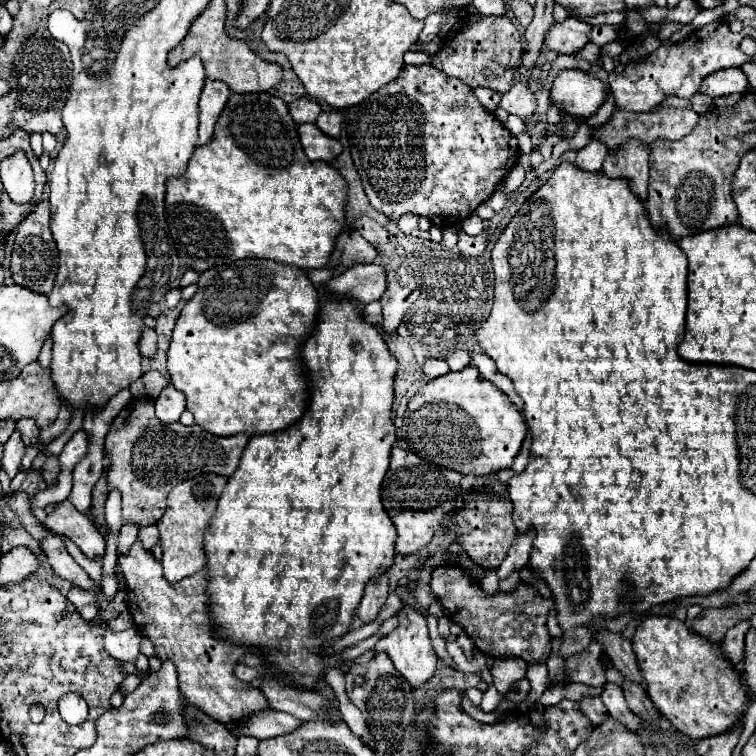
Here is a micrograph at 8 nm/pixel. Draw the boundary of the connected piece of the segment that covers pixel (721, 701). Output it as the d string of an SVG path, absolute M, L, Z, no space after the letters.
M649 616L643 618L633 636L633 650L637 654L639 670L647 682L647 694L657 706L657 710L685 736L691 740L701 740L733 730L743 722L743 716L749 706L749 688L743 686L743 680L737 670L719 656L719 648L703 636L693 634L683 622L673 616Z

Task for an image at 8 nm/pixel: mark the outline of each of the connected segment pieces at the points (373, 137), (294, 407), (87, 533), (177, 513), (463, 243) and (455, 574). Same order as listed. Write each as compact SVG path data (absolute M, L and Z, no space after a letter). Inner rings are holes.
M431 64L405 66L397 80L345 110L345 130L351 158L371 206L395 222L403 214L417 214L429 218L439 228L461 224L479 204L493 196L501 180L517 164L517 138L479 104L465 82L445 76Z
M253 258L239 260L229 266L215 266L207 272L203 272L197 284L199 284L197 294L183 306L183 310L175 322L173 340L169 346L169 360L167 360L169 380L179 392L185 394L187 410L193 412L195 424L199 424L201 428L205 428L207 432L211 432L215 436L235 436L239 432L255 436L255 434L279 432L279 430L291 426L295 420L299 420L303 416L303 412L307 410L307 404L309 404L309 384L307 384L307 376L303 372L305 366L301 364L301 346L315 328L315 320L317 320L315 316L319 316L319 310L321 310L319 292L315 290L315 286L311 284L311 280L307 278L307 274L303 270L297 270L295 266L283 266L277 262L253 260Z
M59 502L55 510L45 518L43 526L59 536L67 536L73 540L81 552L91 560L101 560L105 552L105 540L95 532L95 526L87 518L87 514L81 514L75 510L71 502Z
M203 474L193 480L185 480L177 484L169 498L167 498L167 508L163 518L159 520L159 540L161 540L161 550L163 550L163 576L169 582L179 582L199 570L205 568L207 556L203 552L203 532L209 524L209 518L213 516L217 508L217 498L223 492L227 484L227 478L215 476L215 474Z
M489 222L483 224L483 234L479 234L479 236L467 236L465 232L461 232L459 234L459 244L457 244L459 252L463 256L481 256L487 248L487 242L489 242L487 230L489 230Z
M437 566L429 586L449 620L459 624L483 654L491 658L521 658L527 664L549 658L551 636L545 622L551 602L541 598L535 588L519 584L513 594L487 596L479 586L469 584L469 574L461 566Z

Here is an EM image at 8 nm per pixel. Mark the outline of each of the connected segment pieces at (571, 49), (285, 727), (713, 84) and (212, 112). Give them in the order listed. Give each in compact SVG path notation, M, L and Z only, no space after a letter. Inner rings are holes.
M571 16L561 24L553 24L551 32L547 32L545 46L559 54L577 54L589 42L589 34L591 26Z
M269 708L269 710L257 712L251 720L239 724L239 732L243 732L245 736L255 736L259 740L265 740L265 738L275 738L275 736L295 732L301 724L303 722L299 718Z
M727 68L707 76L707 80L703 80L701 84L701 92L711 98L719 98L719 96L743 92L745 86L747 86L747 78L743 76L741 68Z
M207 80L199 100L199 144L209 144L215 124L229 100L229 88L223 82Z

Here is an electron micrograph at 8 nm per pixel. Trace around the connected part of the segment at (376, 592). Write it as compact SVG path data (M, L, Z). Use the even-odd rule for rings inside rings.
M383 574L375 582L367 584L365 596L363 596L363 600L359 604L359 610L357 610L357 616L363 622L373 622L377 618L381 606L385 604L387 594L389 594L389 582L387 582L387 574Z

